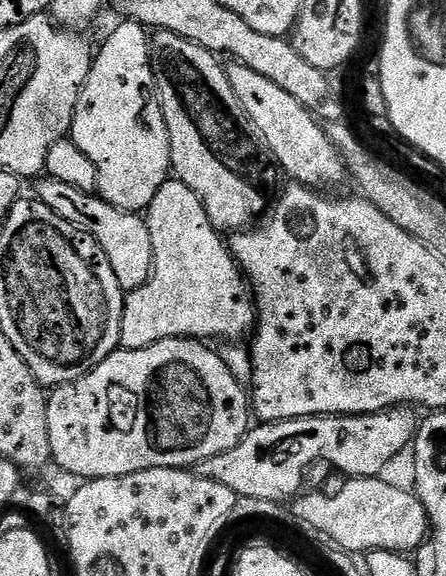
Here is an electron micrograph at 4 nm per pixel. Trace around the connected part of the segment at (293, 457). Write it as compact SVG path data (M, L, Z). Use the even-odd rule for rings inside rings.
M395 408L393 410L381 410L375 414L343 414L341 416L329 414L323 418L293 418L287 422L263 422L247 430L245 436L240 440L240 444L236 444L236 448L232 448L228 452L220 452L220 456L212 456L208 460L198 463L196 473L200 476L204 476L208 480L216 480L216 484L224 484L224 488L232 488L232 492L238 495L238 497L251 497L253 500L286 504L298 497L300 491L303 489L302 477L305 476L306 469L308 469L313 462L331 462L331 464L342 473L342 476L346 478L379 477L379 475L383 473L382 469L384 469L397 454L402 454L405 450L407 453L408 447L413 443L416 433L416 417L414 418L414 414L415 411L410 408Z

